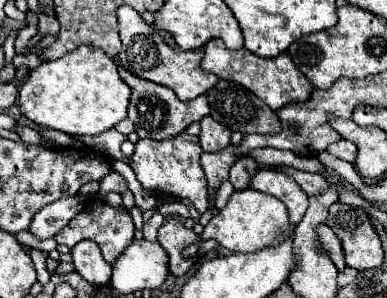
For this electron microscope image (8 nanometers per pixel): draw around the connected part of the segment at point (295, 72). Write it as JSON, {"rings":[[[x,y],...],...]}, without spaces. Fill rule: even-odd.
{"rings":[[[212,38],[204,44],[204,58],[202,58],[202,70],[212,72],[222,80],[236,82],[250,90],[254,96],[258,96],[262,102],[266,102],[272,110],[280,110],[282,106],[294,104],[294,102],[306,102],[312,92],[312,84],[308,78],[294,66],[288,52],[282,52],[276,58],[260,58],[246,48],[240,50],[228,50],[222,40]]]}

